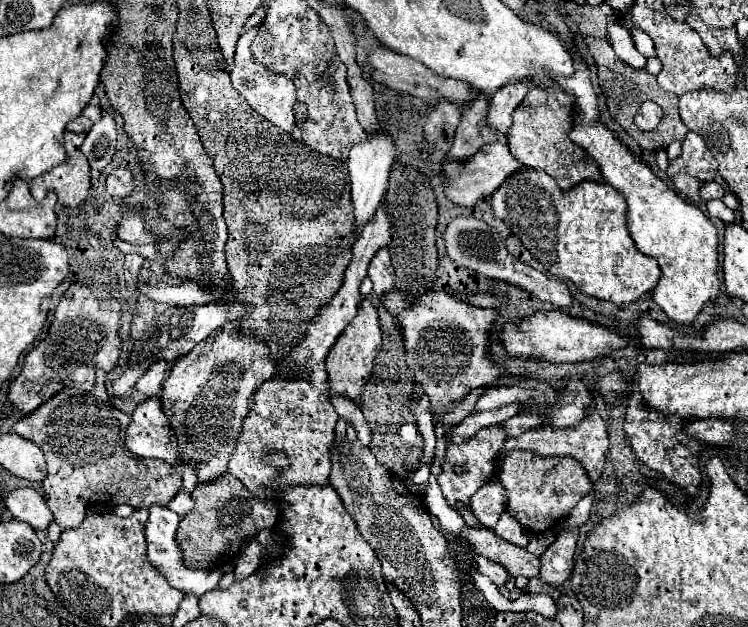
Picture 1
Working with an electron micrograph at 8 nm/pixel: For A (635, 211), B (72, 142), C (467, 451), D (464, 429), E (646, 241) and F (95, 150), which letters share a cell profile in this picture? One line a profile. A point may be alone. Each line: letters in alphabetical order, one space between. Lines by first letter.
A E
B
C
D
F

